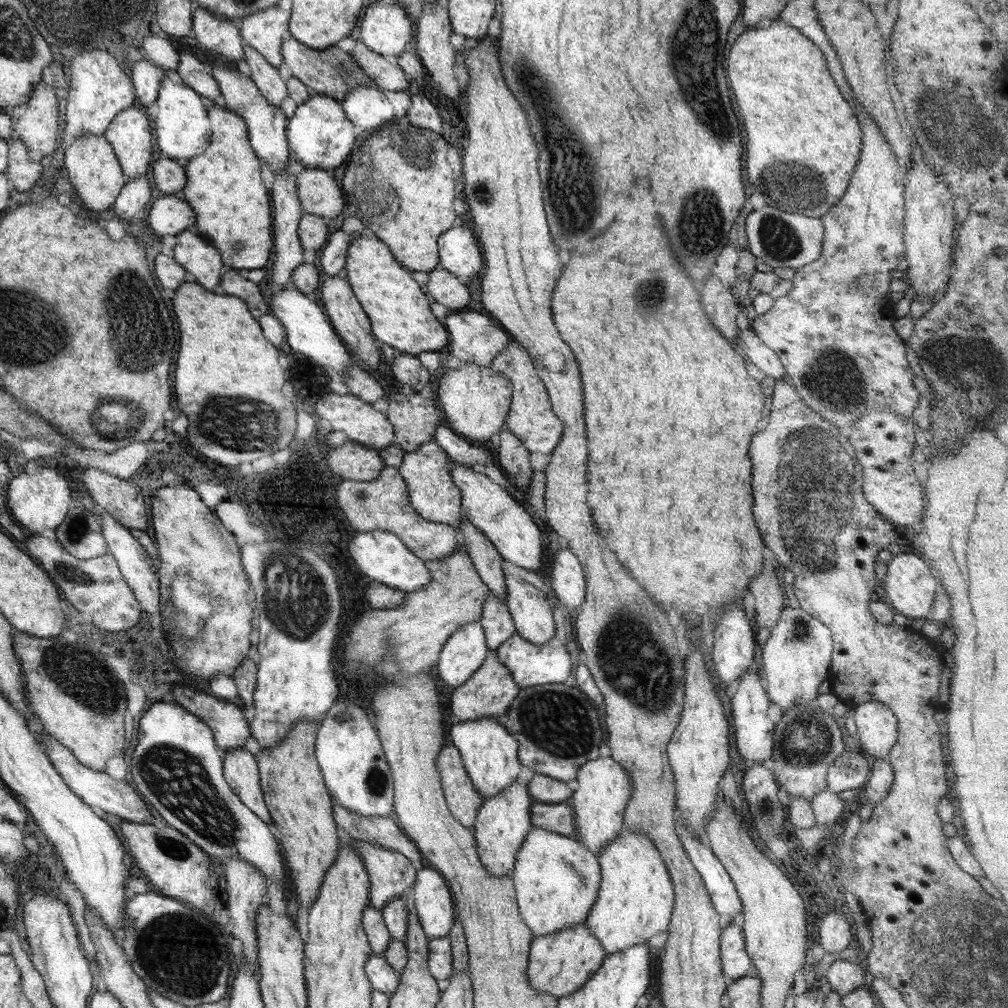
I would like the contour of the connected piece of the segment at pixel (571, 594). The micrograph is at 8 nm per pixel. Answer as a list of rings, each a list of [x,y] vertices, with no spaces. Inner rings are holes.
[[[565,545],[550,564],[551,593],[564,606],[578,609],[585,601],[586,579],[578,557]]]

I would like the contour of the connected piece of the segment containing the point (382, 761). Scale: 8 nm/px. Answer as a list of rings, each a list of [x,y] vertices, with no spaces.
[[[336,702],[318,722],[315,759],[334,802],[363,817],[393,814],[393,777],[372,718],[360,706]]]

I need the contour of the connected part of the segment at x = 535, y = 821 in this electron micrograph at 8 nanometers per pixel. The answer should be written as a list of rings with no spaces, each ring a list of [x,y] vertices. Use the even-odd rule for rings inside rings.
[[[534,801],[530,806],[530,822],[532,826],[540,826],[542,830],[576,838],[575,816],[570,802],[561,804],[545,804]]]

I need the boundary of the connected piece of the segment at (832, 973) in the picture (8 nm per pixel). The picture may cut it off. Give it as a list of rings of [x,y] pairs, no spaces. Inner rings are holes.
[[[837,958],[825,974],[827,983],[825,989],[837,992],[840,996],[864,986],[868,972],[860,967],[859,962],[850,962]]]

